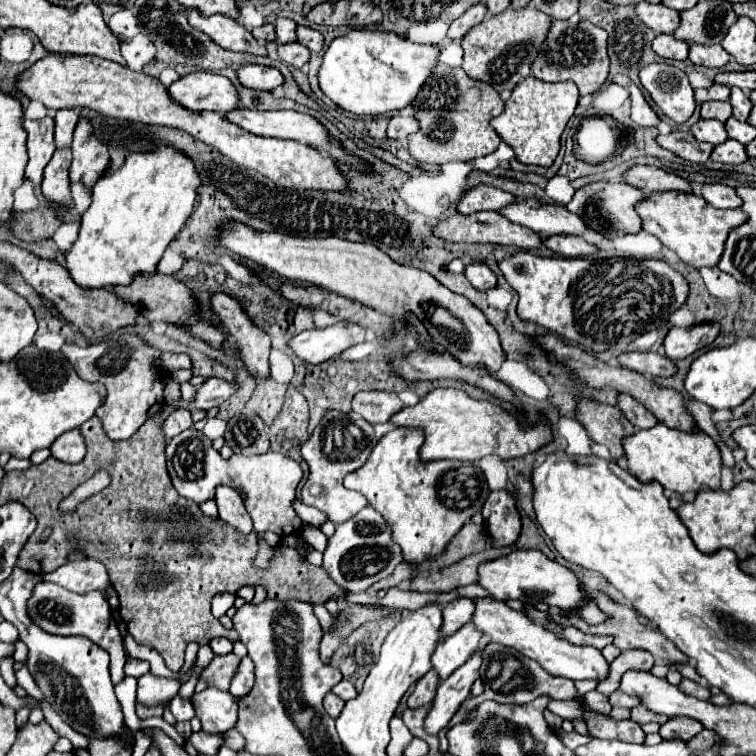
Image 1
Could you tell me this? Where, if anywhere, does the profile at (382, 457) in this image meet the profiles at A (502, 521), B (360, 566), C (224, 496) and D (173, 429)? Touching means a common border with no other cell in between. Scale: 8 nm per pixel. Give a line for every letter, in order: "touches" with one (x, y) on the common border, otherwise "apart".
A: touches (484, 500)
B: touches (391, 529)
C: apart
D: apart

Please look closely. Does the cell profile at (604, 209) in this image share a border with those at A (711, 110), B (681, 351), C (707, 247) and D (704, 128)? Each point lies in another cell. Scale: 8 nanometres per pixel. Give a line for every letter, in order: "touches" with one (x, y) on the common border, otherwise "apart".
A: apart
B: apart
C: touches (637, 213)
D: apart

